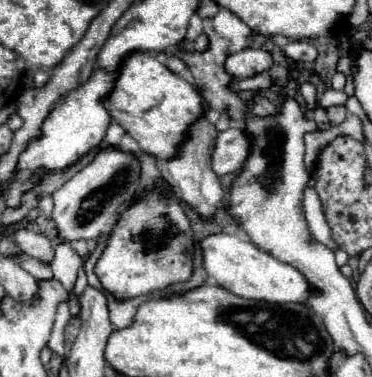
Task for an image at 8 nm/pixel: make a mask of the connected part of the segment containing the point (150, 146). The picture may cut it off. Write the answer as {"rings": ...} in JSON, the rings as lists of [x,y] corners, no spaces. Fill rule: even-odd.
{"rings":[[[134,52],[124,60],[116,86],[104,100],[104,106],[112,120],[124,126],[140,148],[156,160],[174,158],[178,146],[188,136],[188,128],[204,116],[204,98],[200,92],[148,52]]]}

